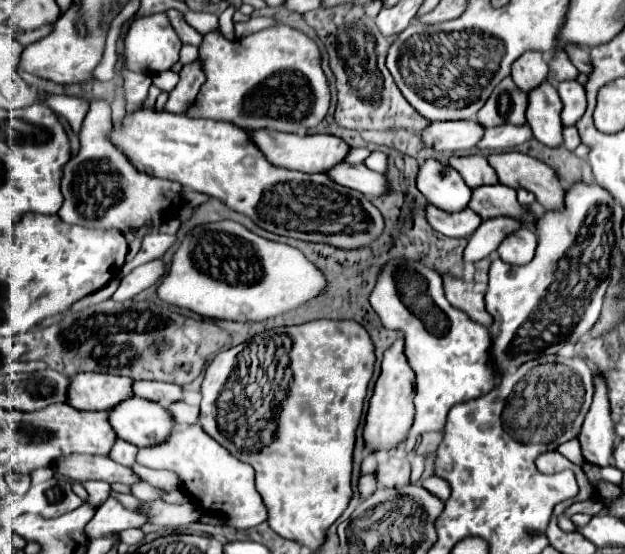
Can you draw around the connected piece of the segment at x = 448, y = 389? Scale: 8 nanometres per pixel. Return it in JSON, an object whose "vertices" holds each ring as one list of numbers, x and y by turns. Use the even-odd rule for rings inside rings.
{"vertices":[[393,259,385,263,369,295,369,303,373,311,379,315,383,327,403,333,405,355,411,369,417,375,417,395,415,395,417,415,413,423,415,433,443,431,443,423,447,421,447,413,453,405,477,399,479,395,485,395,487,391,491,391,491,387,495,387,497,373,491,367,487,353,491,347,489,329,469,319,467,313,459,311,445,299,441,275,435,269,409,259],[405,271,415,271,417,275,427,279,427,295,433,299,435,307,439,307,447,317,447,327,443,331,429,331,427,325,415,313,411,313,411,309,401,301,395,277,401,277,401,273]]}

